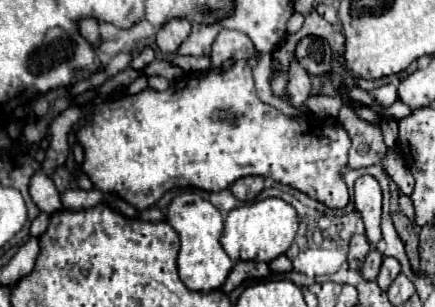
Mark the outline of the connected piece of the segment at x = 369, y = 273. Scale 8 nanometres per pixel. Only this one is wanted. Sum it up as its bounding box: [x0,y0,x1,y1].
[362,250,382,280]

